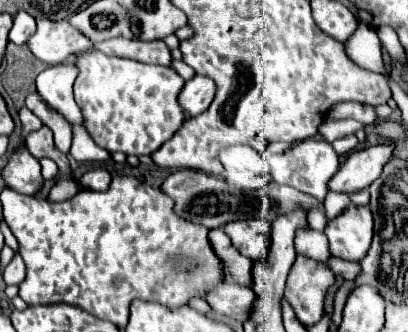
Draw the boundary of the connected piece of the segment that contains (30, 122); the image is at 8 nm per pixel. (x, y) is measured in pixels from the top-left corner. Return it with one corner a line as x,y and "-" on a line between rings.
26,106
20,108
18,116
20,116
20,124
22,124
22,140
24,140
30,132
36,132
36,130
42,128
42,120
40,120
38,116
34,116

